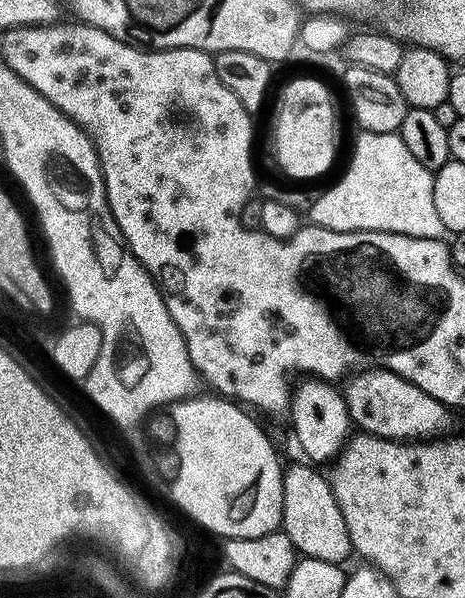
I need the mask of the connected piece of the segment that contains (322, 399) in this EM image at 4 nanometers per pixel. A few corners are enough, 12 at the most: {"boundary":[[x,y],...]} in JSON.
{"boundary":[[304,378],[292,432],[313,465],[335,461],[354,425],[335,383]]}

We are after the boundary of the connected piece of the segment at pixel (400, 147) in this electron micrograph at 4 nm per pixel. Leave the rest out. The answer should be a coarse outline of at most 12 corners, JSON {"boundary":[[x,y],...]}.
{"boundary":[[361,131],[312,204],[339,232],[439,240],[433,173],[395,133]]}

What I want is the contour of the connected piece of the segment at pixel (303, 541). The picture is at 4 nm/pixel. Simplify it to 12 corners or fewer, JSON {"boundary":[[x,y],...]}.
{"boundary":[[284,472],[282,531],[309,560],[353,555],[327,475]]}

